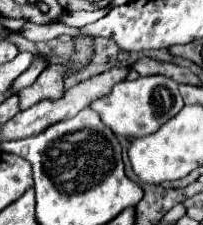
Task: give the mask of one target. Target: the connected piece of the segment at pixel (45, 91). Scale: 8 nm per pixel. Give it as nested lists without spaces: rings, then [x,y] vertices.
[[[49,65],[33,85],[19,91],[21,109],[27,109],[41,99],[59,99],[65,89],[63,77],[65,77],[65,69],[61,65]]]

